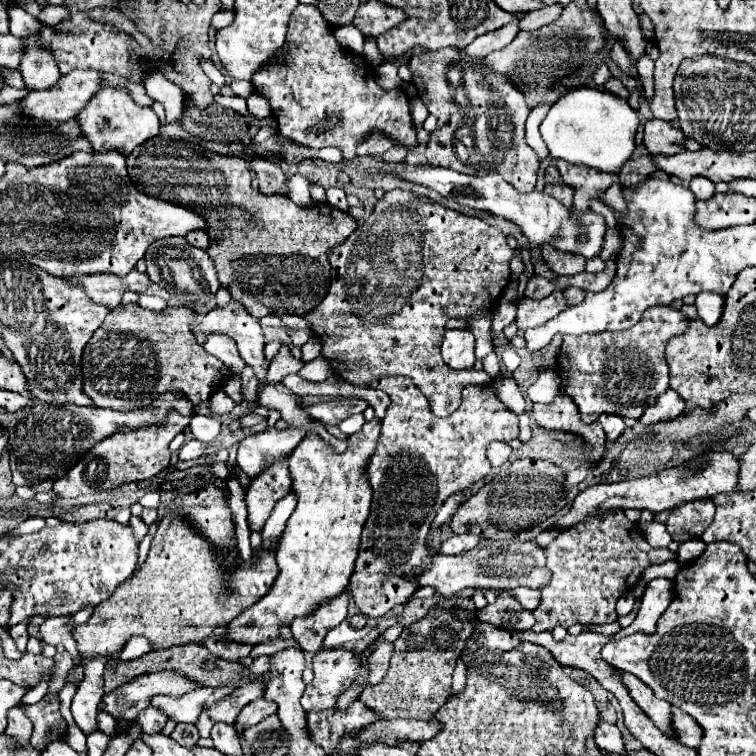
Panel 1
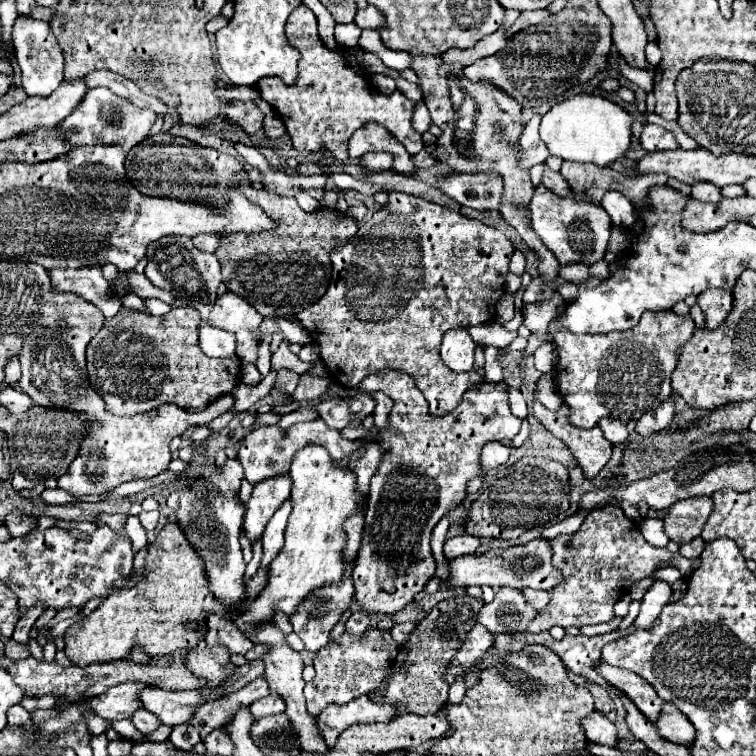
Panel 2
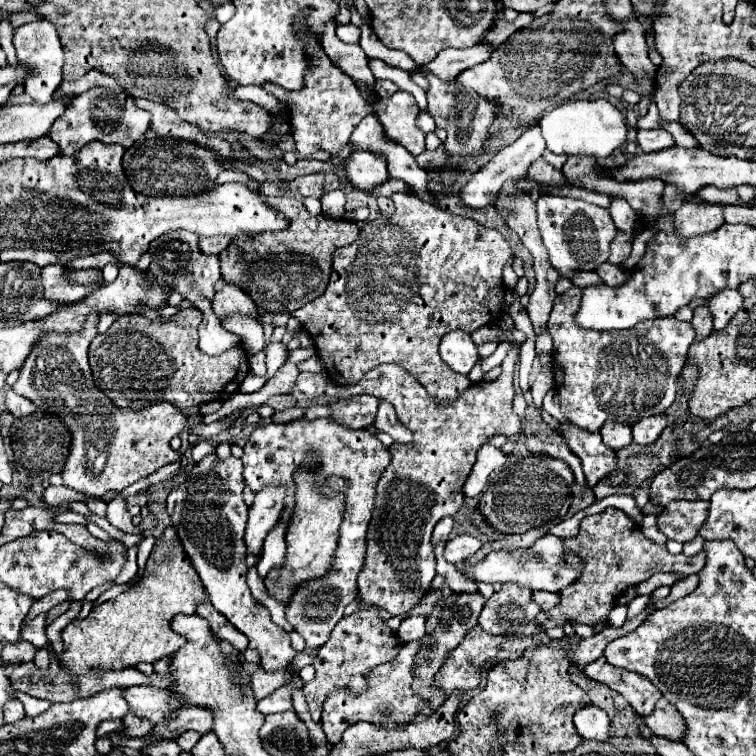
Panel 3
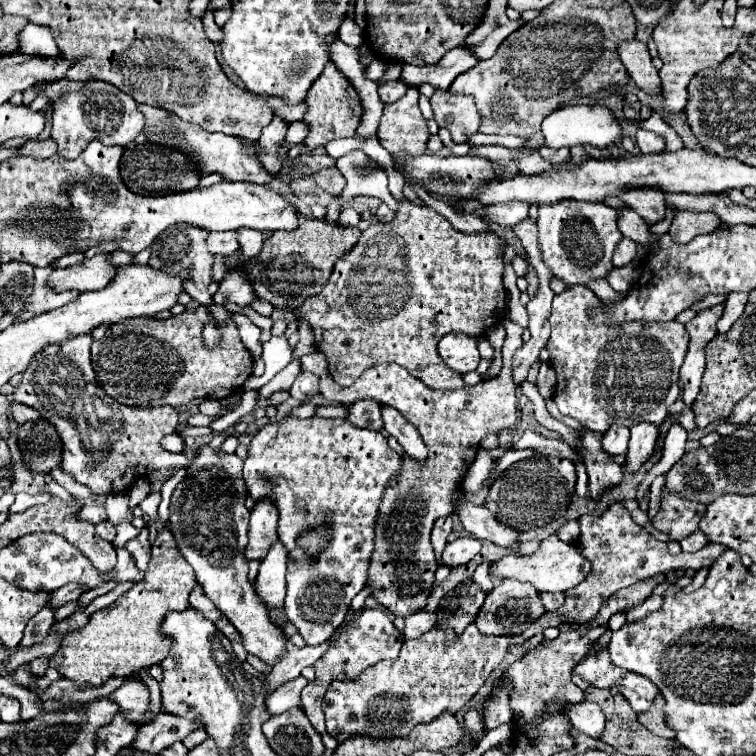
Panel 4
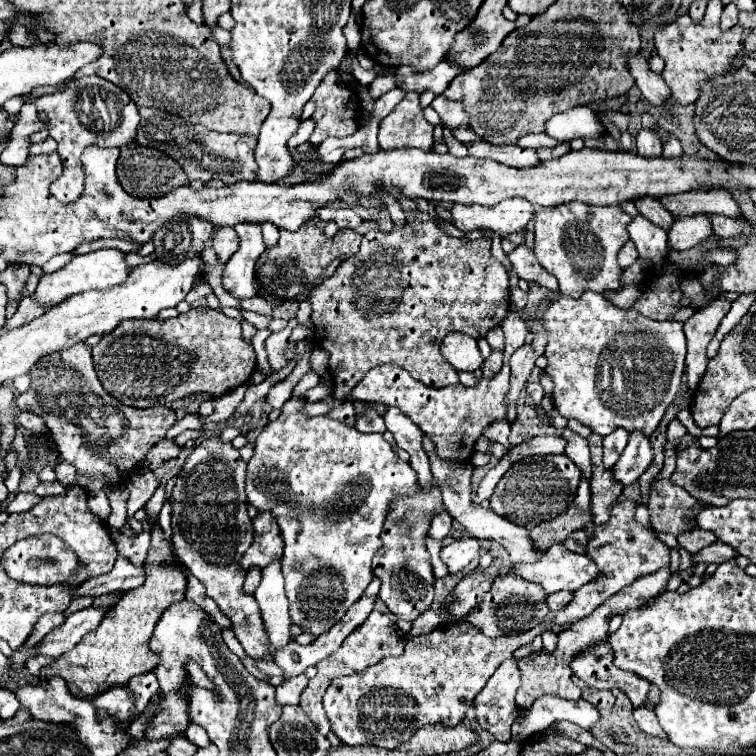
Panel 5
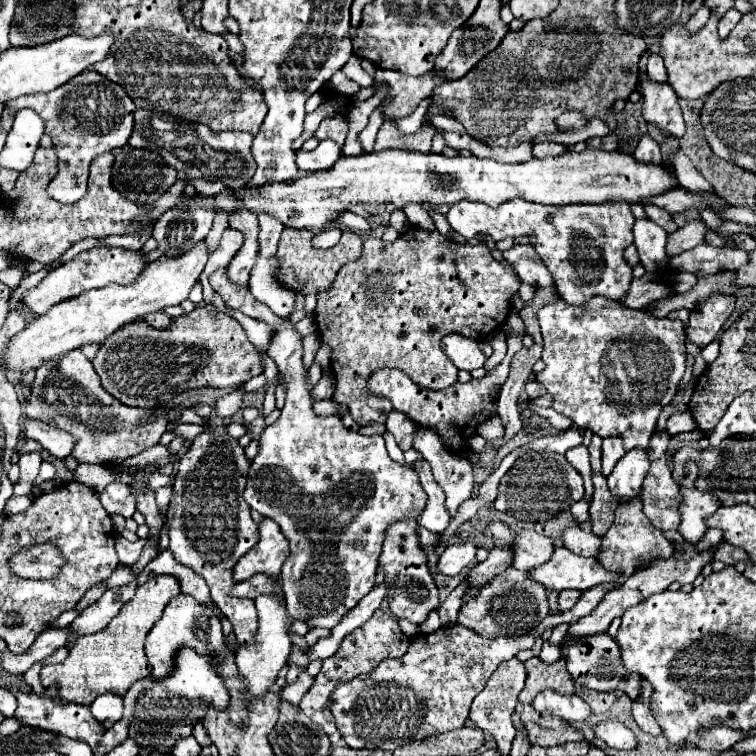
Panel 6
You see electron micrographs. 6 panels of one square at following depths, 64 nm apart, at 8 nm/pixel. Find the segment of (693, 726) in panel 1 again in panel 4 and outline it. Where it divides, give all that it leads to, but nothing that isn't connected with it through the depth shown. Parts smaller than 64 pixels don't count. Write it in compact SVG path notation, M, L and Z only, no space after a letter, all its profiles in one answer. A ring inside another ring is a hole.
M660 694L656 696L652 708L648 712L644 712L644 714L638 716L638 722L642 726L646 726L652 734L660 736L660 738L674 738L672 728L668 728L666 720L664 720L664 698Z

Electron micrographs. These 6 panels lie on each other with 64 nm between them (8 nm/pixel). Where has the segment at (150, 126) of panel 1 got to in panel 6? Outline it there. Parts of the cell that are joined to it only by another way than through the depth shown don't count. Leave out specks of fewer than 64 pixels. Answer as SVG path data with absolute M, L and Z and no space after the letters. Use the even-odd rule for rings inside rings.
M82 72L80 76L68 80L68 84L48 94L22 96L6 102L6 106L16 112L22 108L32 108L44 120L46 134L52 136L54 150L58 154L58 174L48 184L48 194L62 204L72 204L84 196L92 158L126 146L134 130L134 102L120 84L106 80L98 72Z

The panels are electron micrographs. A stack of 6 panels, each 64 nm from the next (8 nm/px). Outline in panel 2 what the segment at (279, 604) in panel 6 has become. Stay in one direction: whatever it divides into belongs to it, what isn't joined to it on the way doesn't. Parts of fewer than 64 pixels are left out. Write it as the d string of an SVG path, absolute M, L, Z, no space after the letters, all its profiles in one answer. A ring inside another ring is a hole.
M288 498L288 500L284 500L284 504L280 504L280 508L272 516L272 520L266 524L266 530L262 534L262 544L264 544L262 566L268 566L280 552L280 548L284 544L284 528L286 528L290 512L292 512L292 500Z

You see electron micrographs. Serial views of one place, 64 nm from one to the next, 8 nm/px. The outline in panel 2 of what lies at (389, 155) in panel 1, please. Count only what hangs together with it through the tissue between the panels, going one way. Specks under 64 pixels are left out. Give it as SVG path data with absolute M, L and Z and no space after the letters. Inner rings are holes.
M374 152L374 154L366 154L364 156L364 168L372 170L372 172L382 172L386 168L392 168L394 156L390 152Z

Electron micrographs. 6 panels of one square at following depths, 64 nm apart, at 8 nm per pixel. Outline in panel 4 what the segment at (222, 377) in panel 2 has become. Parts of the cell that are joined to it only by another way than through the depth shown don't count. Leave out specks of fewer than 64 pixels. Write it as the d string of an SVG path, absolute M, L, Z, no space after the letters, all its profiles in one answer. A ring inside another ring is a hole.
M192 306L186 308L186 312L178 316L170 316L166 320L156 318L136 318L136 320L120 320L120 324L112 324L108 332L112 336L104 336L100 340L92 342L92 366L96 372L98 384L106 390L108 396L112 396L116 402L126 406L186 406L192 400L198 398L228 398L234 392L238 392L240 384L252 374L252 356L242 344L236 324L228 322L222 324L222 348L208 350L202 344L202 326L208 322L210 314L204 306Z

